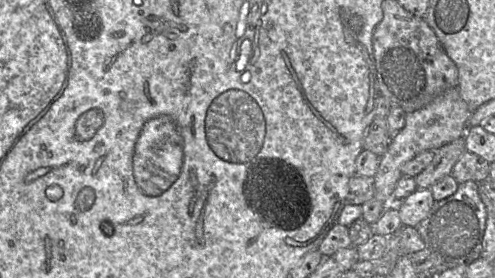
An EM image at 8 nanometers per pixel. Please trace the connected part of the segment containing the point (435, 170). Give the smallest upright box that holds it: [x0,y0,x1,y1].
[415,137,465,189]

